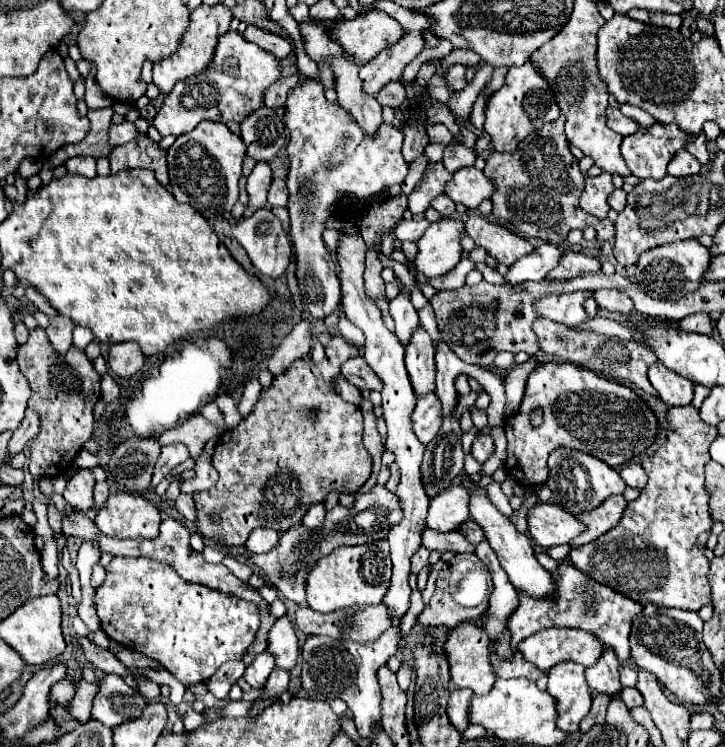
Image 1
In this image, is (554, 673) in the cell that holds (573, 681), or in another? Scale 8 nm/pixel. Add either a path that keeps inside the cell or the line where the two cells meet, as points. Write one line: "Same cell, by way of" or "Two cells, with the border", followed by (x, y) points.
Same cell, by way of (561, 681)

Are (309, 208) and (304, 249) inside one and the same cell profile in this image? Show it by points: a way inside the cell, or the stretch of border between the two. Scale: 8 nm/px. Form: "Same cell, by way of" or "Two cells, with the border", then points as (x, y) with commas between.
Same cell, by way of (307, 229)

